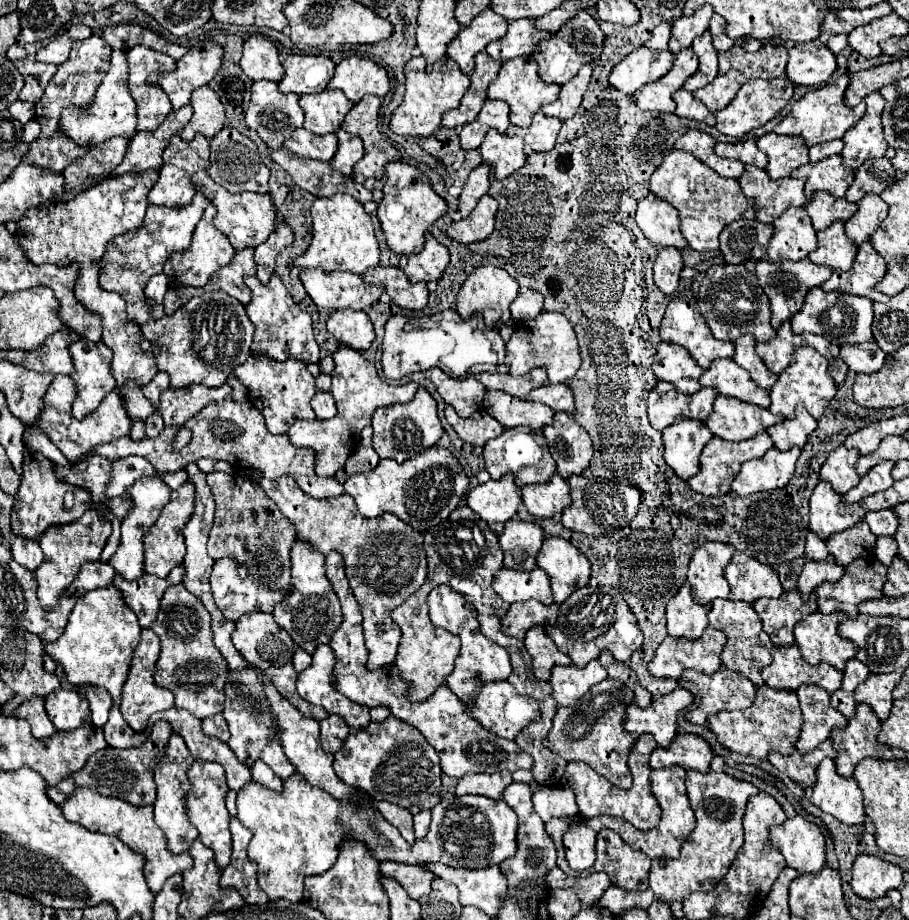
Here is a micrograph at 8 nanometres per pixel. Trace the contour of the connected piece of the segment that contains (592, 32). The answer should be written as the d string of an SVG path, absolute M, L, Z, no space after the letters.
M580 10L568 24L564 24L564 28L560 28L560 32L556 32L550 40L544 40L536 46L534 58L540 66L538 70L540 78L544 82L554 82L562 86L570 82L584 64L590 64L594 58L598 58L602 48L604 48L604 34L598 22L586 10Z

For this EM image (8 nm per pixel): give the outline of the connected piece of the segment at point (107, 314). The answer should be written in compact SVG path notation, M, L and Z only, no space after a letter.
M144 170L144 172L132 172L124 176L108 176L100 184L94 184L90 190L84 190L80 196L68 202L60 202L48 210L44 208L30 208L17 222L15 240L20 244L28 260L34 264L68 264L78 262L80 264L80 276L76 282L76 298L90 310L102 316L102 342L114 352L112 358L112 376L116 380L116 390L122 394L124 384L128 380L136 380L142 386L146 386L158 372L156 358L152 352L152 346L144 336L140 336L140 328L132 324L126 316L126 302L114 294L106 292L98 284L98 270L100 270L100 258L106 250L106 242L112 240L118 234L124 234L128 230L140 228L146 208L148 208L148 192L158 180L158 170Z

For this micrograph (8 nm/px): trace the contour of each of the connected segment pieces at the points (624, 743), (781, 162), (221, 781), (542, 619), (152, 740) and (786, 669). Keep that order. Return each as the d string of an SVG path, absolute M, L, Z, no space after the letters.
M606 678L604 682L590 688L590 692L574 708L558 708L554 716L554 726L544 742L546 748L564 756L590 756L590 758L564 758L564 760L582 760L598 774L608 778L618 788L630 788L632 776L628 770L628 752L634 746L634 736L624 730L626 708L632 704L634 692L622 682Z
M768 132L760 136L756 144L768 156L766 172L772 180L786 178L794 168L808 162L808 146L800 140L800 136L780 136Z
M194 762L188 770L188 780L192 784L192 790L186 800L190 822L198 828L200 840L204 842L204 846L214 850L214 862L220 868L224 868L224 866L228 866L230 854L232 854L232 840L230 840L230 830L228 830L230 814L228 814L226 802L224 802L226 794L228 794L224 768L216 762Z
M536 600L528 602L516 602L510 606L506 616L502 618L502 632L506 636L514 636L518 640L524 640L526 632L532 626L546 626L554 624L558 616L558 604L544 606Z
M164 720L154 722L152 734L140 748L126 748L126 750L104 748L100 752L94 752L88 758L88 764L84 764L84 768L80 768L80 772L74 772L72 778L78 786L96 788L96 792L100 792L104 796L114 796L114 798L120 798L134 806L154 804L154 800L156 800L154 788L156 786L152 780L152 772L154 772L154 766L160 762L160 758L166 752L170 734L172 734L172 726L168 722L164 722Z
M796 644L774 648L772 662L762 668L762 680L770 688L792 688L796 690L800 684L818 684L828 692L840 688L842 672L832 668L830 664L808 664L800 656L800 648Z

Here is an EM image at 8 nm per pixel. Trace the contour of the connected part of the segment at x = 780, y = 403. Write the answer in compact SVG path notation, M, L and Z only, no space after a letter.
M798 348L794 354L796 362L788 366L788 370L784 370L778 378L778 382L772 386L772 412L780 414L784 418L792 418L794 416L794 408L798 406L798 402L802 402L806 406L806 410L818 420L828 402L836 396L836 382L832 380L832 376L828 376L828 360L818 354L812 348Z

